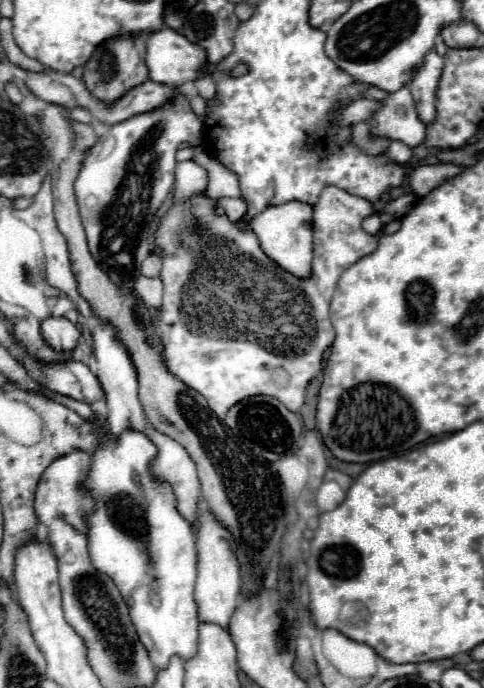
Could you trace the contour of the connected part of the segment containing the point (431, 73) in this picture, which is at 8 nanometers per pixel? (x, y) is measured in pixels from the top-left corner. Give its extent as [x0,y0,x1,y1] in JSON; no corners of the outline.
[406,50,444,124]

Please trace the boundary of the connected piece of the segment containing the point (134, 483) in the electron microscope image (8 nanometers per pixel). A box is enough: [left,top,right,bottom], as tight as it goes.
[80,428,200,668]

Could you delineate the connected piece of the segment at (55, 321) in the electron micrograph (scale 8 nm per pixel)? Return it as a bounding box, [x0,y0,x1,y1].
[42,318,80,352]

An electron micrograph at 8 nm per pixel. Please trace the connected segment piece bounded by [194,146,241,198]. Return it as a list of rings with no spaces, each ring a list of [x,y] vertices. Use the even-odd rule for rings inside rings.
[[[204,146],[196,148],[194,160],[208,170],[210,182],[206,188],[208,198],[241,198],[240,186],[238,186],[238,176],[230,172],[222,162],[218,162]]]

